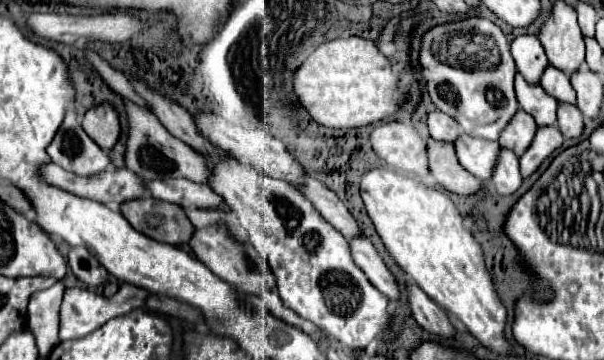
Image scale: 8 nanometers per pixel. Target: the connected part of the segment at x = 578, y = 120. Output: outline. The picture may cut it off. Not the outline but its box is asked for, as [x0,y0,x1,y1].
[558,105,584,139]

